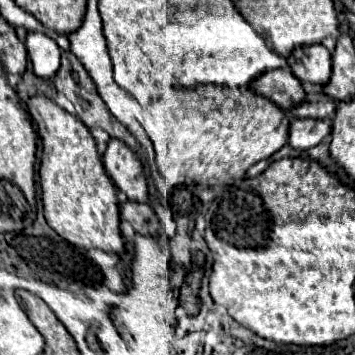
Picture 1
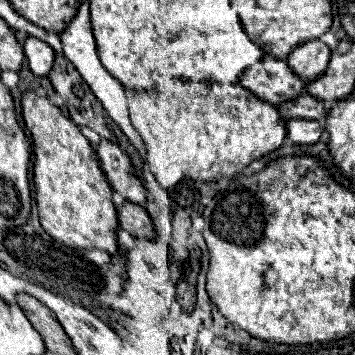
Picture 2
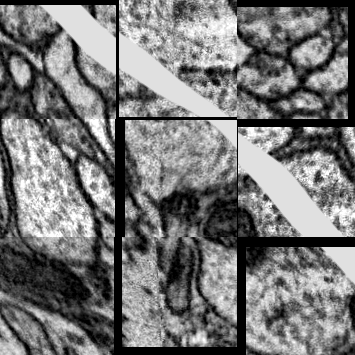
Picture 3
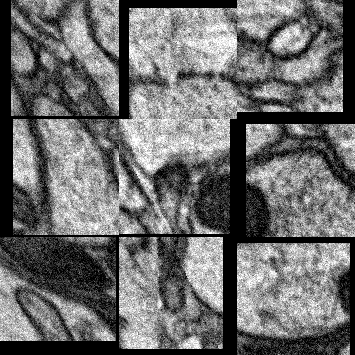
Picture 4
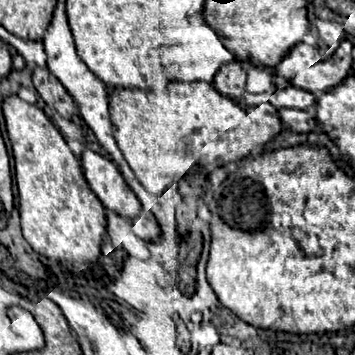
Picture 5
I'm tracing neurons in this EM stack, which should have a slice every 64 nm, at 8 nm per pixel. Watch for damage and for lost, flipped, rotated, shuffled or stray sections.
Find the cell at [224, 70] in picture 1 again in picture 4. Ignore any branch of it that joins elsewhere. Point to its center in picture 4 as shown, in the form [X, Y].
[164, 16]

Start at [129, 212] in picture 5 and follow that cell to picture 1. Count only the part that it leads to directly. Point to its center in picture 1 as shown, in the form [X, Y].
[122, 165]

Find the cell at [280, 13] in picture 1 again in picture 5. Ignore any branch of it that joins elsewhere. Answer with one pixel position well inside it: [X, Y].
[259, 17]

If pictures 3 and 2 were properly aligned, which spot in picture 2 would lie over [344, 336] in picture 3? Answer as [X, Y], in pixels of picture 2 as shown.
[343, 318]

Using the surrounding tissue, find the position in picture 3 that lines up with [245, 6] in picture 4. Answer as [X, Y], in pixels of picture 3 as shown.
[262, 21]

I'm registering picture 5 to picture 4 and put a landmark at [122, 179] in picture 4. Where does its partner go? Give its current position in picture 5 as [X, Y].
[116, 181]

